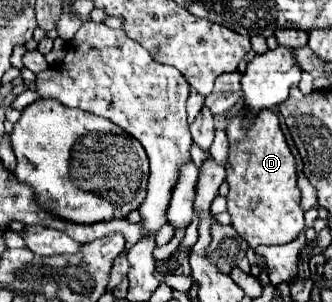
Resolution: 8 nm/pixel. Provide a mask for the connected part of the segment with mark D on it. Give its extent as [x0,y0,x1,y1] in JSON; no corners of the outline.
[226,110,304,248]

